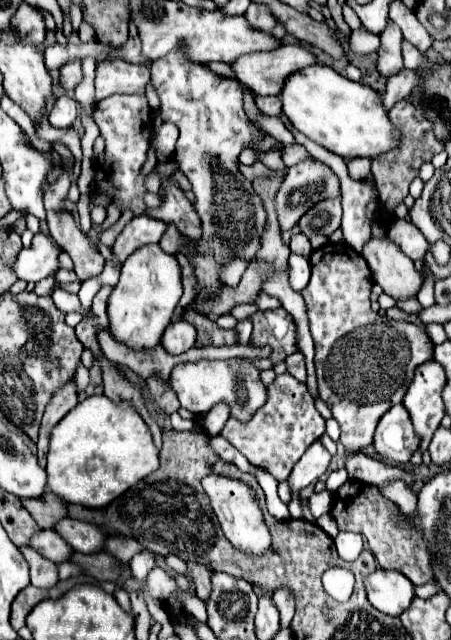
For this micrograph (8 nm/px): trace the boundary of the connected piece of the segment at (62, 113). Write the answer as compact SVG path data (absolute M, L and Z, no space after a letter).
M62 96L56 100L54 108L50 110L50 124L54 128L70 128L78 116L78 104L72 96Z

